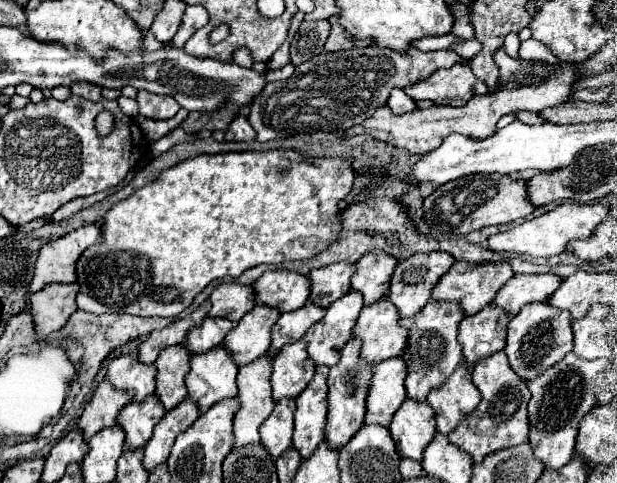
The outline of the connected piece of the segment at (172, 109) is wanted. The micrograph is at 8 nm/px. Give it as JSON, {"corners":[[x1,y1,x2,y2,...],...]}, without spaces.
{"corners":[[143,89,137,93,137,103,139,115,149,119,171,119,179,111,179,103,173,97,149,93]]}

